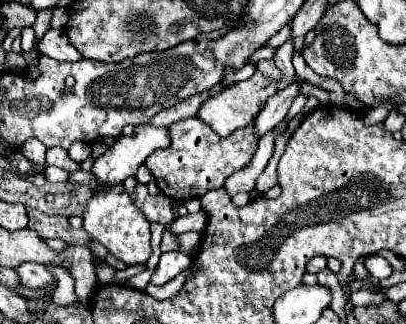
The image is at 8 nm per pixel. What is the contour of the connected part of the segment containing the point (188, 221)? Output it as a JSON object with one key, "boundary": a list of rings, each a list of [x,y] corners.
{"boundary":[[[201,210],[197,214],[187,214],[183,218],[177,218],[177,222],[173,222],[173,226],[167,226],[167,230],[171,230],[173,234],[183,234],[189,230],[201,232],[203,226],[207,226],[207,214]]]}

